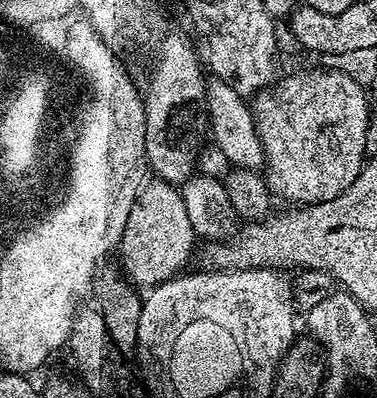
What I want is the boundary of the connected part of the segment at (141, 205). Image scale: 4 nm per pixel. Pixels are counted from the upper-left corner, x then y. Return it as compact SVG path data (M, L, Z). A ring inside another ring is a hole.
M153 182L140 191L132 205L118 246L123 255L125 276L137 286L155 287L177 276L186 267L184 265L196 243L183 194L169 182Z

